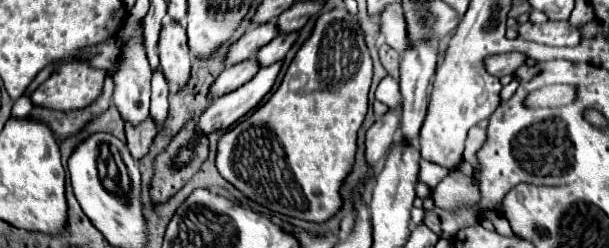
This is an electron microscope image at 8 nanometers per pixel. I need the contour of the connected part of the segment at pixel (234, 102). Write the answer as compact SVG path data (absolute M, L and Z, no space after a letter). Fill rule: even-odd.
M276 61L274 65L260 69L260 73L256 73L256 77L244 83L240 89L214 99L214 103L198 119L200 129L204 133L226 129L228 125L234 125L240 117L244 117L248 111L258 107L264 95L270 93L280 73L280 67L282 67L282 61Z

